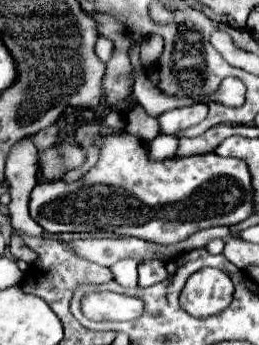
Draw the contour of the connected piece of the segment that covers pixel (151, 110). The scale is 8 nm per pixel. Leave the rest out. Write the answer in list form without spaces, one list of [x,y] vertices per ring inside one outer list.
[[[137,72],[133,76],[135,76],[133,98],[137,104],[141,104],[145,108],[145,112],[149,116],[159,116],[167,110],[197,104],[197,102],[209,102],[209,96],[205,96],[205,98],[173,98],[173,96],[161,94],[161,90],[157,90],[147,76],[139,76]]]

